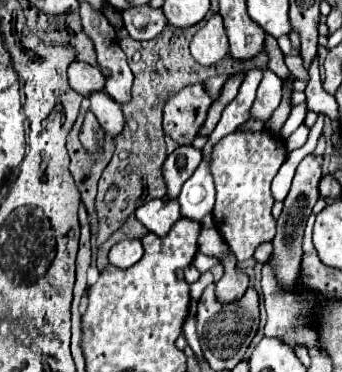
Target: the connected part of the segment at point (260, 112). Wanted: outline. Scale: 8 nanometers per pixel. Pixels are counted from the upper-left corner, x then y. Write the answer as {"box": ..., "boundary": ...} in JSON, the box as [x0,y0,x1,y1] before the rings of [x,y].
{"box":[251,70,283,122],"boundary":[[[265,70],[265,76],[263,76],[259,90],[257,90],[257,98],[255,98],[253,108],[251,108],[253,120],[267,122],[271,118],[273,110],[281,102],[281,84],[283,84],[283,80],[275,72]]]}

